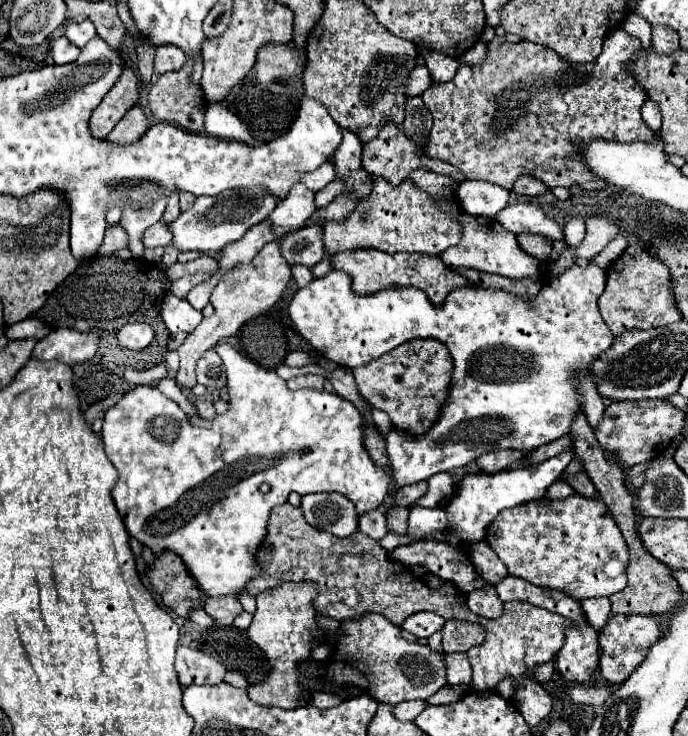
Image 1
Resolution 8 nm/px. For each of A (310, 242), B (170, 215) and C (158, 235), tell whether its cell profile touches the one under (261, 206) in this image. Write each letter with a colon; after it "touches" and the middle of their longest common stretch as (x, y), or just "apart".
A: apart
B: touches (176, 219)
C: touches (171, 231)

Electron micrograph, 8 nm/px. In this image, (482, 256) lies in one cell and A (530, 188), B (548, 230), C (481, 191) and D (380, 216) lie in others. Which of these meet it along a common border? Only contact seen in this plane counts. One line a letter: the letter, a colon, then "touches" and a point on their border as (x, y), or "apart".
A: apart
B: touches (504, 227)
C: touches (479, 215)
D: touches (460, 234)

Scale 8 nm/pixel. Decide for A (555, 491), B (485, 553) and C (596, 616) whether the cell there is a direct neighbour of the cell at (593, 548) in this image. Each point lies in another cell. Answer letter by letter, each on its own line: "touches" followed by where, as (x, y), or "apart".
A: touches (559, 499)
B: touches (497, 556)
C: touches (594, 597)

